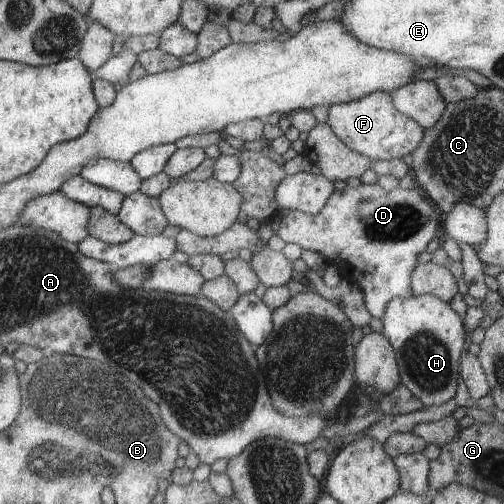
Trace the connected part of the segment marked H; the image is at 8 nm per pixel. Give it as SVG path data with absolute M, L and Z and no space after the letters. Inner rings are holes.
M431 294L394 297L381 316L381 333L389 340L395 354L400 385L425 407L439 406L453 398L460 375L460 355L464 335L461 318Z

